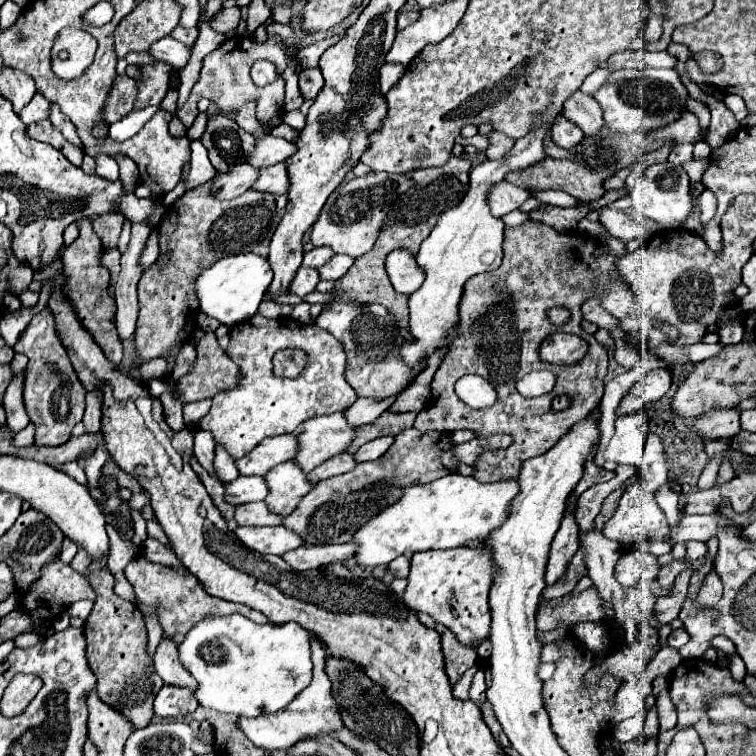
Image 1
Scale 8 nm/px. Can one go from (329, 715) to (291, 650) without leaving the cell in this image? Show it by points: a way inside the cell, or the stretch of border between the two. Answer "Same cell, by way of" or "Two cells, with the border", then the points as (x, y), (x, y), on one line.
Two cells, with the border (266, 715), (281, 711), (285, 706), (292, 703), (305, 688), (309, 687), (313, 671), (310, 643), (312, 635)

